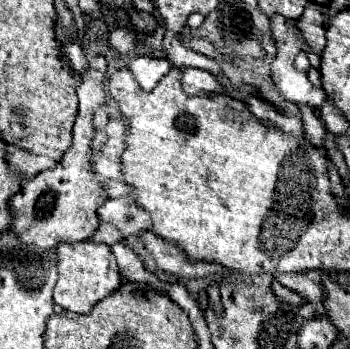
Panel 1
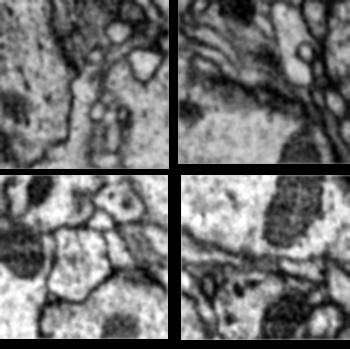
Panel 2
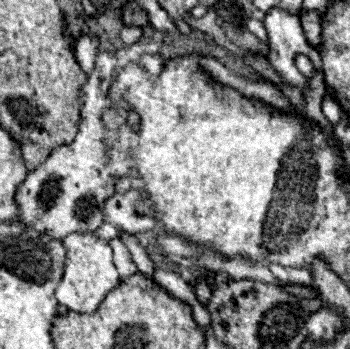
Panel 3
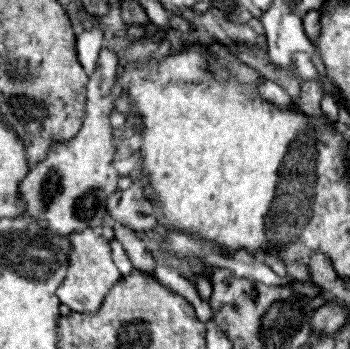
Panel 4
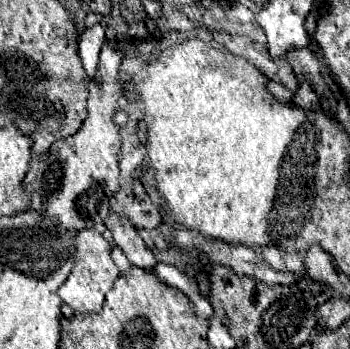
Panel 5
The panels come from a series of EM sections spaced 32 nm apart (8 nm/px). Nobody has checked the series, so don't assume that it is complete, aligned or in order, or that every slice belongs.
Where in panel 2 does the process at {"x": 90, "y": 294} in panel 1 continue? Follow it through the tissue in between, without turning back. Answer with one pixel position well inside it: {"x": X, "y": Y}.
{"x": 81, "y": 264}

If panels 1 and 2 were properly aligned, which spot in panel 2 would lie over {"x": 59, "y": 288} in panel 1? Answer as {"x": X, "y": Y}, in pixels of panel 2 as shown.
{"x": 51, "y": 277}

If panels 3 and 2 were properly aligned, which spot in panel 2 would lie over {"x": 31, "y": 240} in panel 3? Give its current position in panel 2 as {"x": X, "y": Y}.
{"x": 23, "y": 229}

